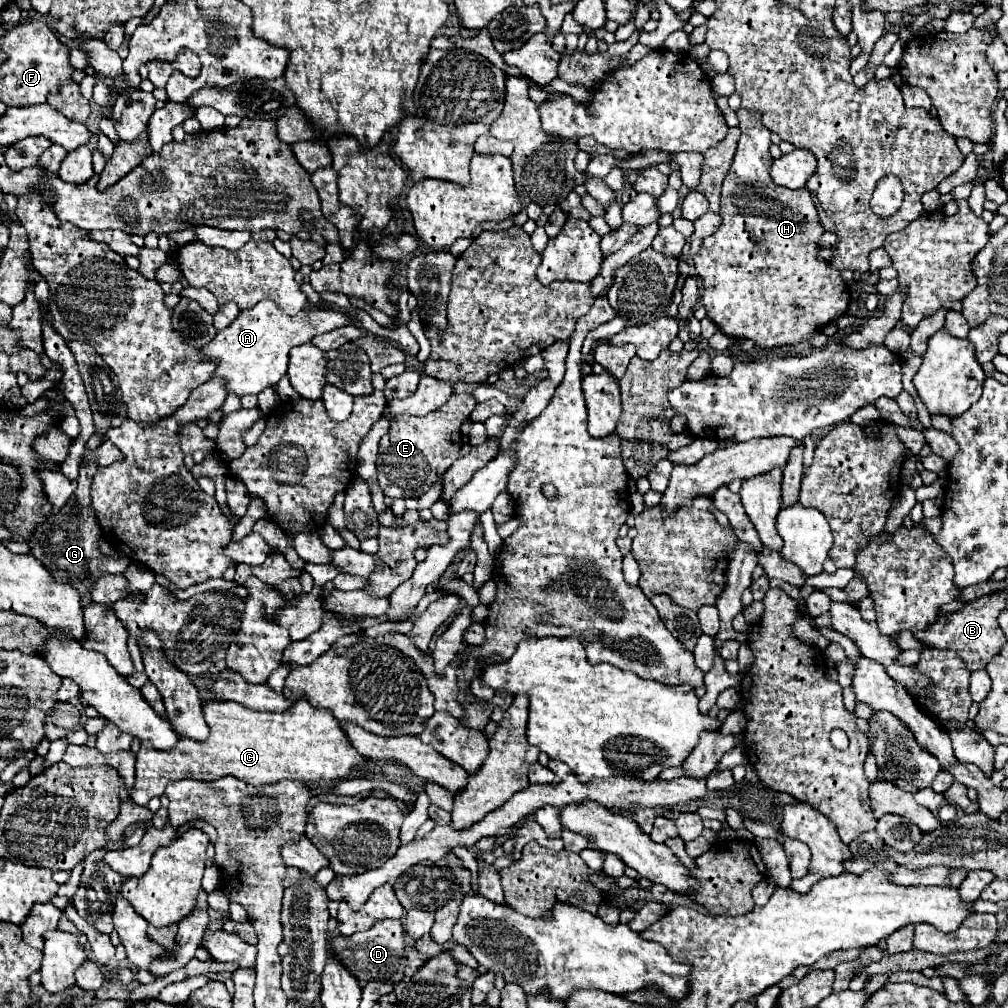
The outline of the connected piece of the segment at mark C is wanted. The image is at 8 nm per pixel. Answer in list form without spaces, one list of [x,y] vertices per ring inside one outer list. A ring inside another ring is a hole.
[[[307,699],[295,701],[293,711],[289,709],[283,713],[249,711],[235,701],[209,701],[203,705],[203,715],[211,727],[211,735],[201,743],[181,735],[173,751],[157,751],[151,743],[141,741],[135,783],[131,787],[131,799],[137,805],[147,805],[151,797],[161,797],[167,783],[179,779],[215,781],[225,775],[235,775],[249,785],[271,785],[281,779],[297,779],[333,787],[355,769],[363,769],[371,763],[371,759],[353,749],[335,715],[329,709],[311,707]]]

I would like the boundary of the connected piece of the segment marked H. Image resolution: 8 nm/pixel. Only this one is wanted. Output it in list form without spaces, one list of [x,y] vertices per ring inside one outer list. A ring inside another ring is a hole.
[[[743,107],[737,111],[739,117],[739,127],[741,127],[741,137],[739,137],[739,147],[735,153],[735,159],[731,163],[731,171],[725,177],[723,183],[723,191],[721,191],[721,225],[719,229],[703,241],[703,249],[699,255],[695,255],[695,273],[701,277],[703,283],[703,305],[707,309],[707,317],[729,337],[737,337],[737,339],[751,339],[755,341],[755,347],[759,349],[771,349],[771,347],[781,347],[781,345],[797,345],[803,339],[809,339],[815,331],[827,327],[831,321],[835,321],[839,315],[847,313],[849,307],[849,299],[851,299],[851,291],[847,287],[847,283],[841,279],[841,273],[837,269],[833,269],[829,265],[829,261],[823,261],[817,257],[817,253],[821,251],[819,247],[819,239],[825,233],[821,221],[819,221],[819,213],[817,213],[817,205],[811,199],[811,193],[807,189],[787,189],[787,187],[779,187],[773,183],[769,169],[771,169],[771,155],[769,155],[769,147],[771,147],[771,131],[761,123],[761,113],[757,111],[745,111]]]

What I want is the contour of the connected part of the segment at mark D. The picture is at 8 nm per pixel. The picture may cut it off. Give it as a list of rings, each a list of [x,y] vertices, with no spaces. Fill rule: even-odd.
[[[377,921],[371,929],[359,931],[355,935],[337,935],[329,941],[329,955],[337,959],[357,981],[401,981],[405,975],[405,939],[403,939],[403,925],[401,921]]]

